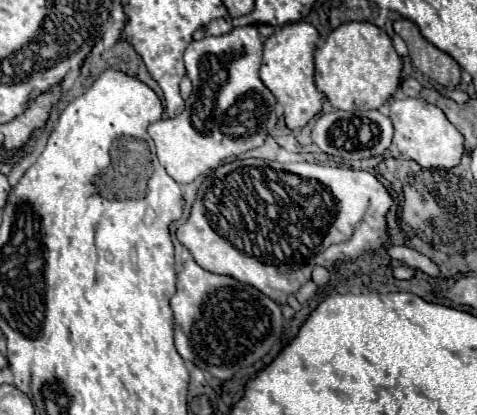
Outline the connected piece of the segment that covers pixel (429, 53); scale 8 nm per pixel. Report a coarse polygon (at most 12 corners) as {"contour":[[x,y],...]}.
{"contour":[[400,18],[402,36],[418,70],[442,86],[460,84],[458,62],[436,50],[418,26]]}

